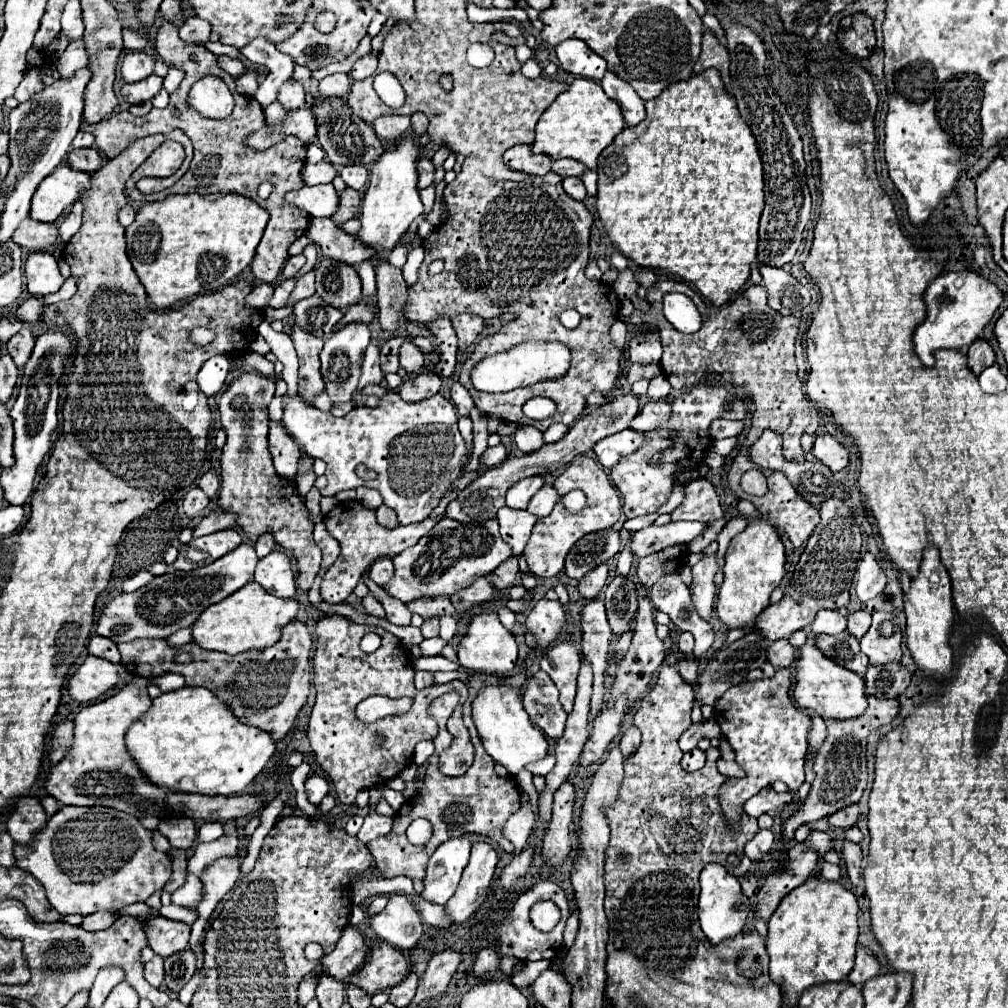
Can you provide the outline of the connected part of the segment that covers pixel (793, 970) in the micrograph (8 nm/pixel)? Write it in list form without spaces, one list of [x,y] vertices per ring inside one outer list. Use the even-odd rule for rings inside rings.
[[[816,875],[808,877],[806,883],[792,889],[786,899],[780,901],[778,909],[768,921],[766,951],[770,955],[770,979],[778,983],[790,1005],[796,1005],[804,989],[826,981],[842,981],[854,967],[854,951],[858,939],[858,899],[838,881],[826,881]]]

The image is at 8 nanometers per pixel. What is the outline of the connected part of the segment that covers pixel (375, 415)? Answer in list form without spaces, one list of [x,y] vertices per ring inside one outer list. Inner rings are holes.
[[[388,391],[376,409],[354,407],[344,417],[322,413],[304,405],[298,397],[284,397],[282,425],[306,455],[326,461],[328,487],[320,491],[322,495],[336,495],[342,489],[356,489],[358,485],[372,487],[398,513],[402,525],[424,521],[466,461],[466,443],[458,431],[456,407],[442,393],[406,403],[396,391]],[[358,463],[374,469],[378,477],[374,481],[360,479],[354,473]]]

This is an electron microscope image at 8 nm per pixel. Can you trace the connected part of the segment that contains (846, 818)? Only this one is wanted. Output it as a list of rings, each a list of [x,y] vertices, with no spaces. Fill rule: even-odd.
[[[854,803],[854,805],[848,805],[846,809],[840,809],[840,811],[836,811],[834,815],[828,815],[828,823],[830,823],[832,827],[848,829],[848,827],[852,827],[852,825],[856,823],[858,815],[860,815],[860,811],[858,811],[858,805]]]

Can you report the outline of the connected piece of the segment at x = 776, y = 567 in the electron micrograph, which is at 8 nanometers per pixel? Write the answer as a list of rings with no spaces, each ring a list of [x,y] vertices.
[[[762,519],[750,521],[748,527],[730,541],[724,557],[724,583],[716,603],[716,613],[728,629],[754,627],[758,615],[770,605],[770,593],[784,577],[784,563],[786,557],[780,535],[770,523]]]

